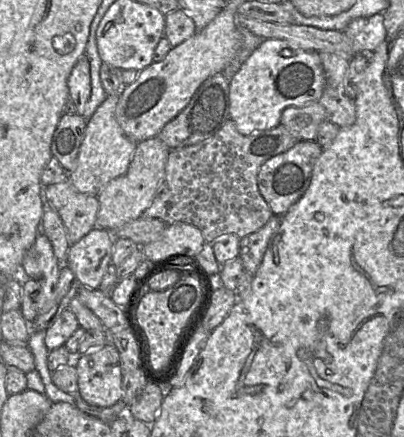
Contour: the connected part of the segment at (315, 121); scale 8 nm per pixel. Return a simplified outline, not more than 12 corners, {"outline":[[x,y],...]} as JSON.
{"outline":[[315,102],[286,108],[280,125],[298,141],[315,141],[325,120]]}

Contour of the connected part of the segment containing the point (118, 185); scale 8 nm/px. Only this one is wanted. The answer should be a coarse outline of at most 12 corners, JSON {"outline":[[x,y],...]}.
{"outline":[[137,143],[126,173],[97,196],[96,227],[142,216],[164,181],[171,149]]}

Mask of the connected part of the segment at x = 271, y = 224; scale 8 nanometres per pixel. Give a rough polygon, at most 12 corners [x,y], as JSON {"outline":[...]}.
{"outline":[[273,216],[258,231],[240,239],[244,270],[254,275],[272,235],[281,224]]}

